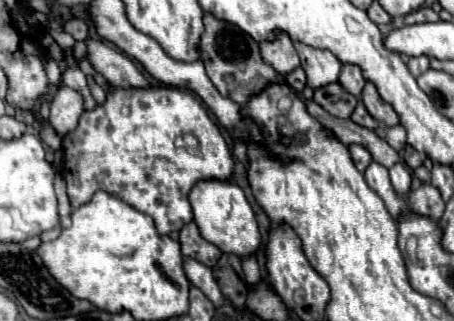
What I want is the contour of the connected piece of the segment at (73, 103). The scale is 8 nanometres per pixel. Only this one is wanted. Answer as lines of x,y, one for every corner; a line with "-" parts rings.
60,86
50,102
50,124
58,134
68,134
76,128
84,112
84,96
74,88

